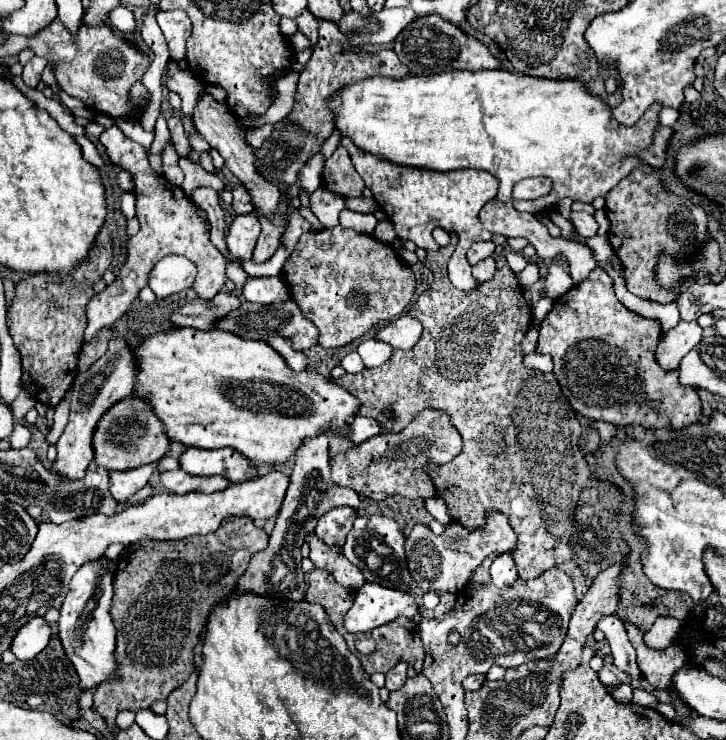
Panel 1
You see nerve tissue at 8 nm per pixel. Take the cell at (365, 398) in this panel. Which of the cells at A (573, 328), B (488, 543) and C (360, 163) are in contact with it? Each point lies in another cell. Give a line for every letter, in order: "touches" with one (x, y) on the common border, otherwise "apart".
A: touches (563, 393)
B: touches (509, 526)
C: touches (461, 289)

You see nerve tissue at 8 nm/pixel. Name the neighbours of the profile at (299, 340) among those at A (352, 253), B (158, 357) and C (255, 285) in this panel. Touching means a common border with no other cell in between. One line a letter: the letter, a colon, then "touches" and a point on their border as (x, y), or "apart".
A: touches (309, 319)
B: touches (242, 337)
C: touches (264, 304)

